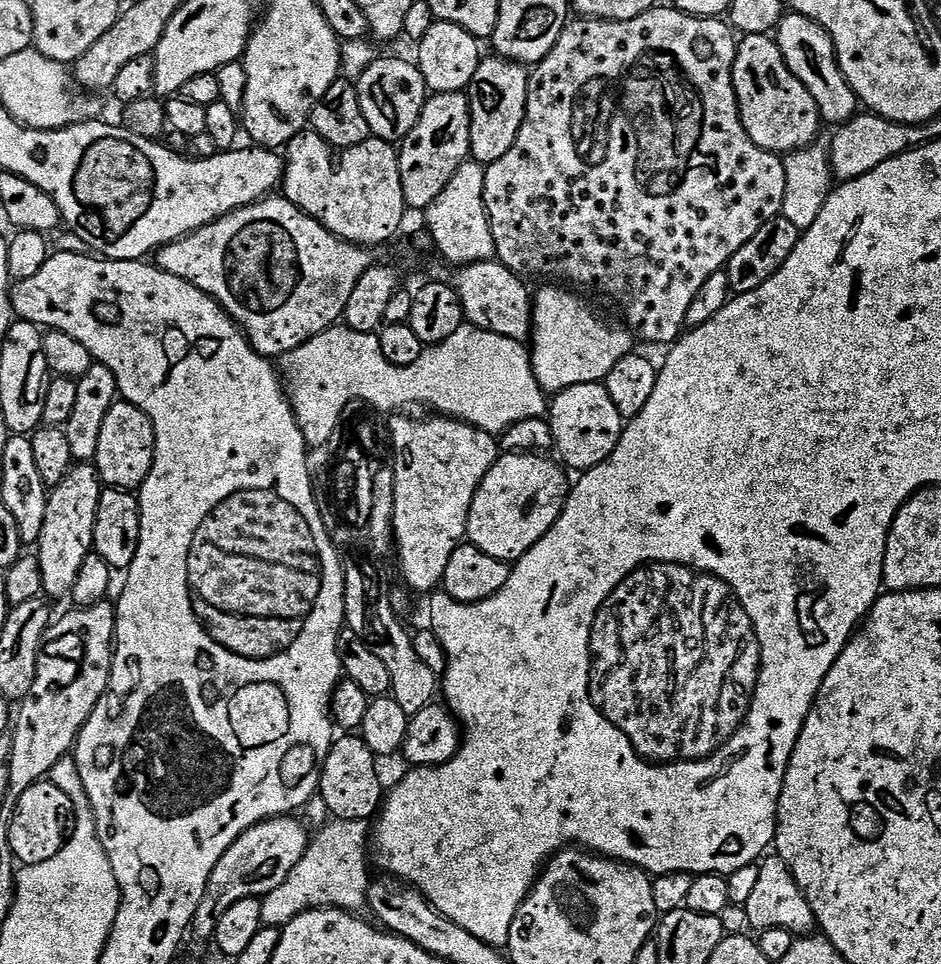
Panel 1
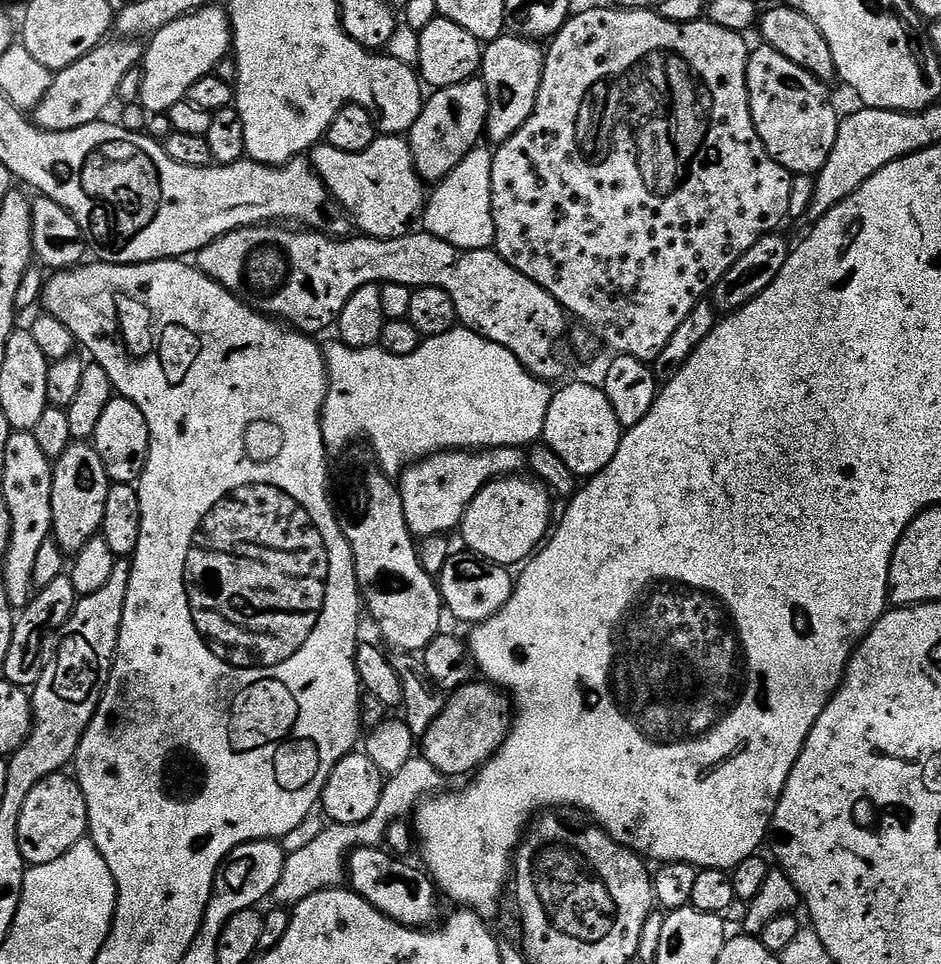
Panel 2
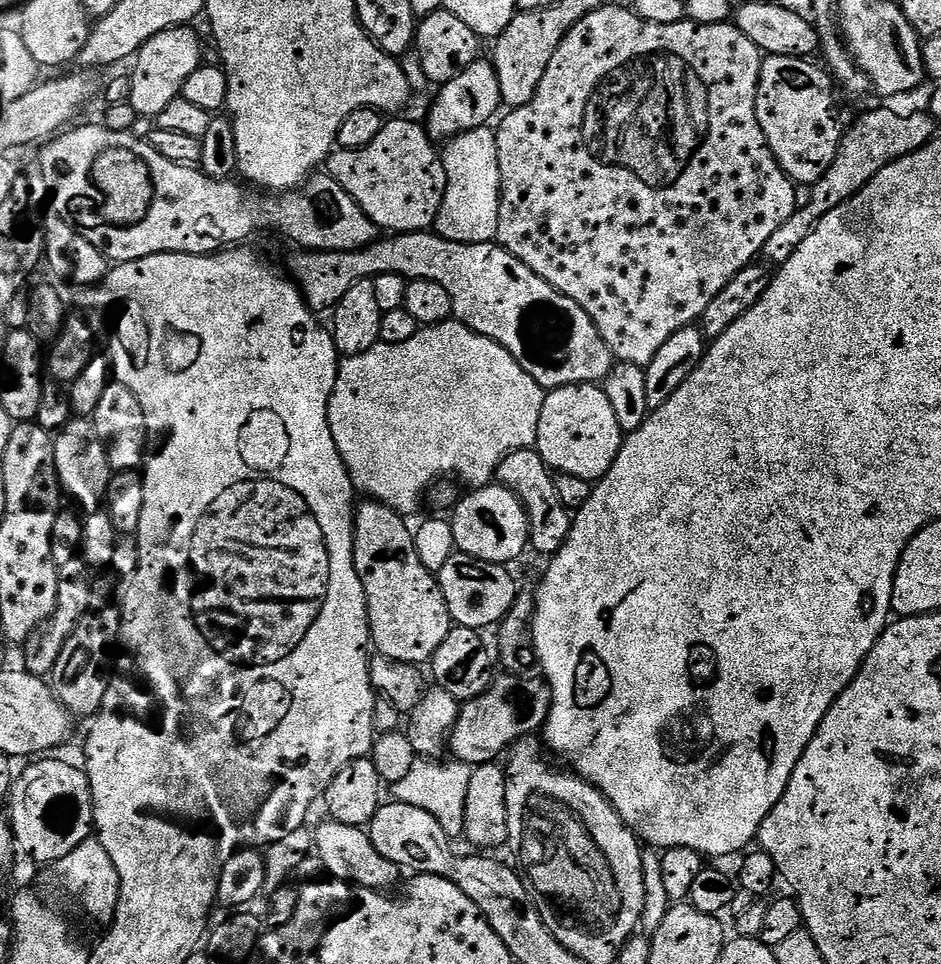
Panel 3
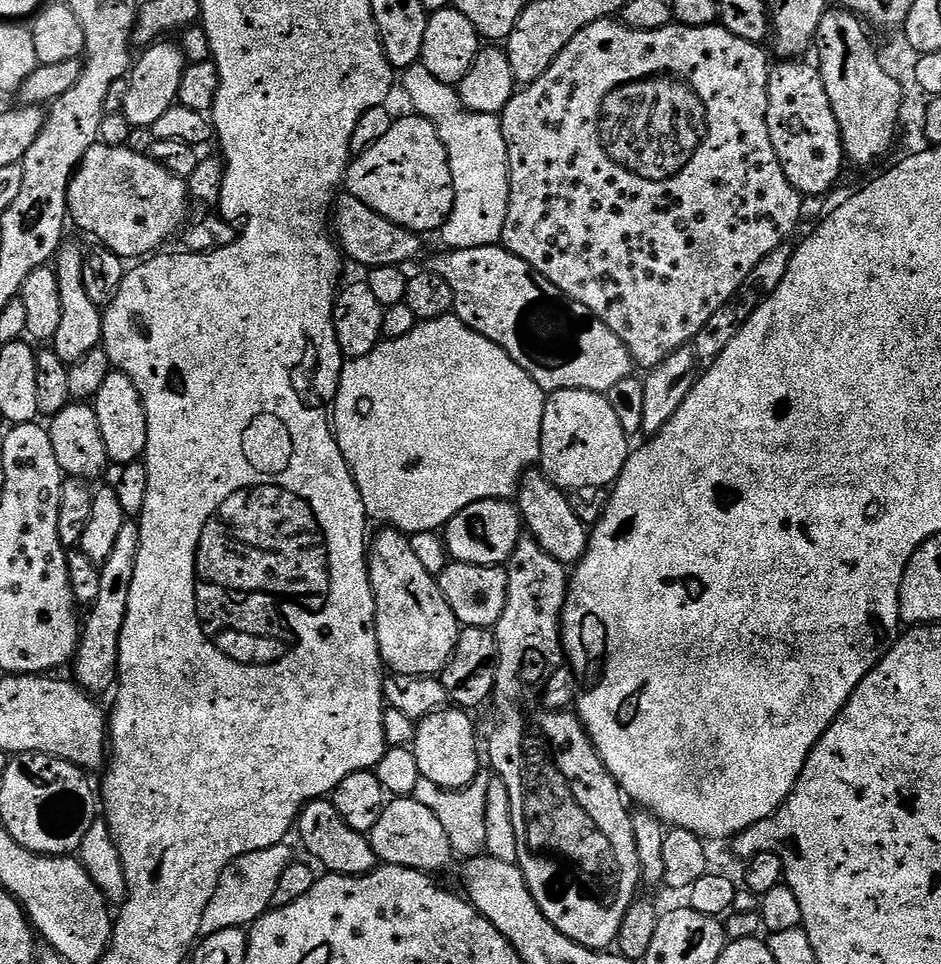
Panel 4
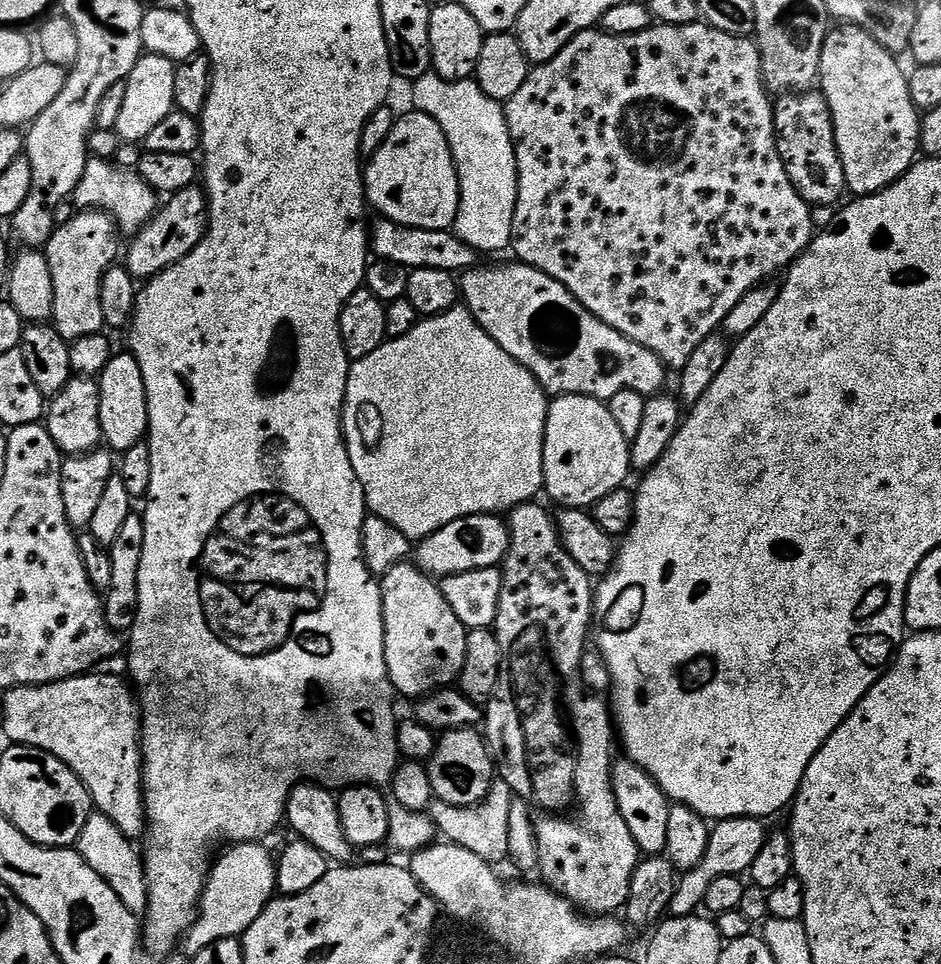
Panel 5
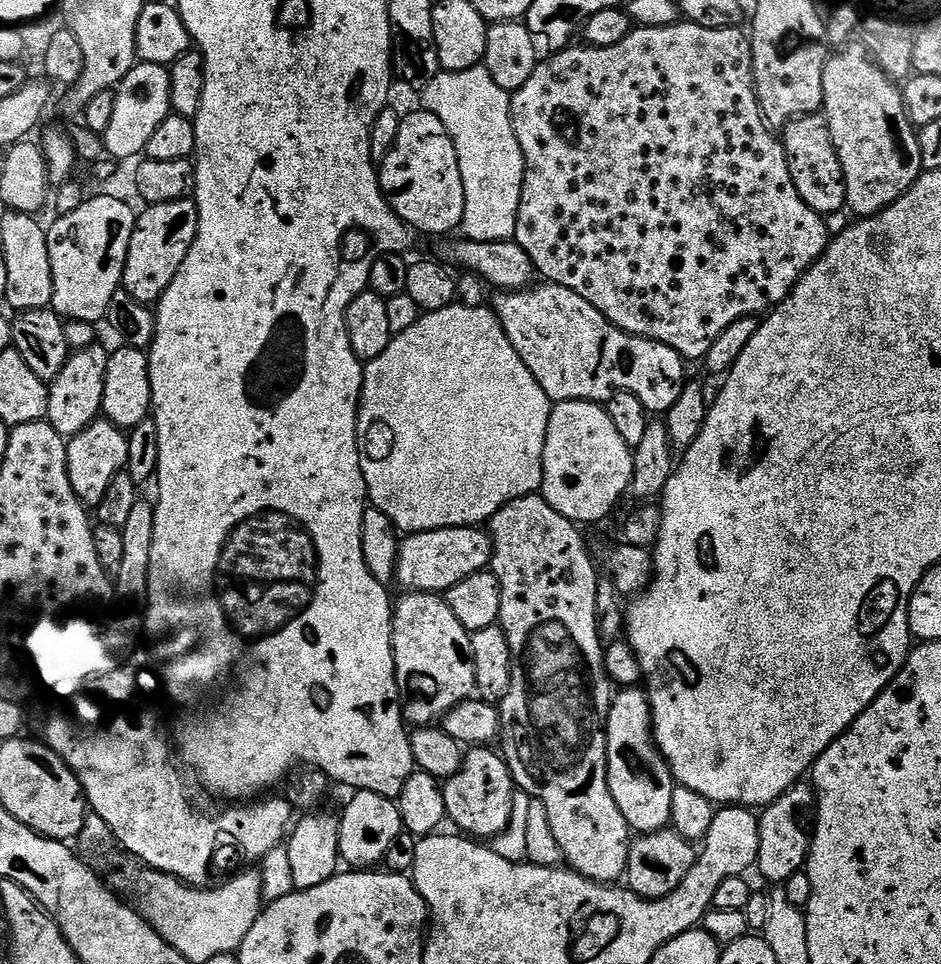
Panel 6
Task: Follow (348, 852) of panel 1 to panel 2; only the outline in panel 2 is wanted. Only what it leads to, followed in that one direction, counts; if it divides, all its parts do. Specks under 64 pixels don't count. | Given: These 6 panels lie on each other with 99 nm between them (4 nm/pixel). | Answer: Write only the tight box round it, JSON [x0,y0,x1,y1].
[271,755,446,906]

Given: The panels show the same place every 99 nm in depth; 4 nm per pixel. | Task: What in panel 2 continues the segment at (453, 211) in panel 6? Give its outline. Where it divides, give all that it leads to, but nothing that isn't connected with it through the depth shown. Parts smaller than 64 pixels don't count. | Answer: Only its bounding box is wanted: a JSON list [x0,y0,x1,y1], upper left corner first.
[311,134,426,240]

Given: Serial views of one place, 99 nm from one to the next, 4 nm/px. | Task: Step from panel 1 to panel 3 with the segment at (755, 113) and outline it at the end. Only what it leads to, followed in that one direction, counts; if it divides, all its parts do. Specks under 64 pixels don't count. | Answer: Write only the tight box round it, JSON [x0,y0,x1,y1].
[756,55,842,186]

